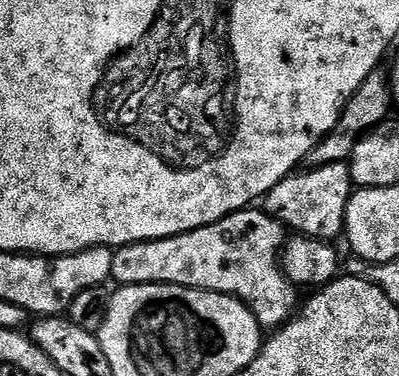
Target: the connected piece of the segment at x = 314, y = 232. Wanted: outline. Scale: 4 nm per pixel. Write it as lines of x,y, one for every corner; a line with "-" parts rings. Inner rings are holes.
349,163
329,164
309,170
298,170
286,176
264,197
264,211
273,220
278,220
291,233
299,236
310,236
314,240
337,241
343,235
346,226
346,207
352,195
352,181
350,178

